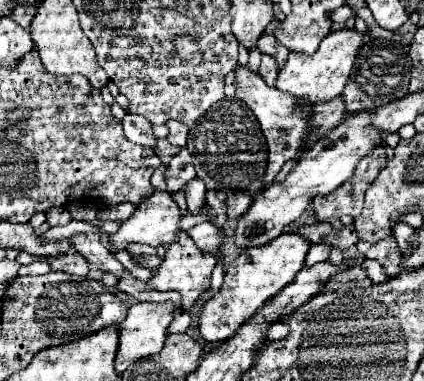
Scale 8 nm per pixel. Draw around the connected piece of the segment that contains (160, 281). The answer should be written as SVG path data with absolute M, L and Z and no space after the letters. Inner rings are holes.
M180 231L176 235L176 241L166 249L166 257L158 273L150 277L148 285L158 291L178 291L182 295L182 309L188 311L206 291L206 281L210 279L210 273L216 267L216 263L218 263L218 257L214 253L204 253L196 249L196 243L190 239L190 235L186 231Z

